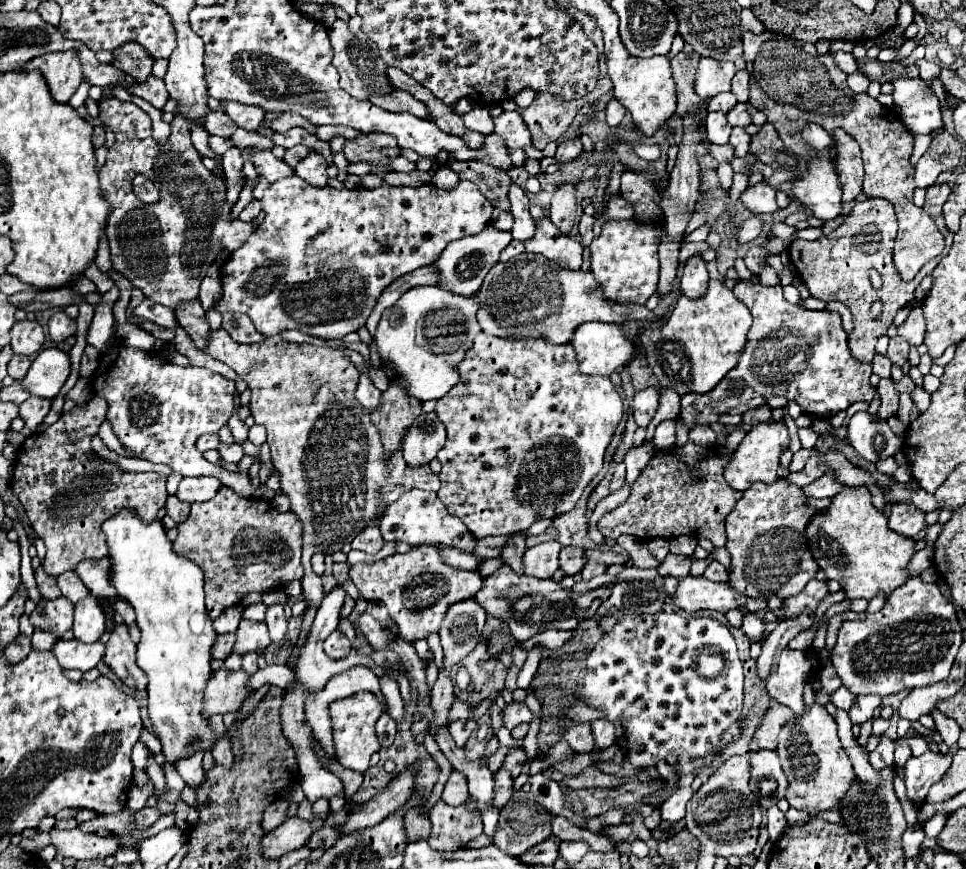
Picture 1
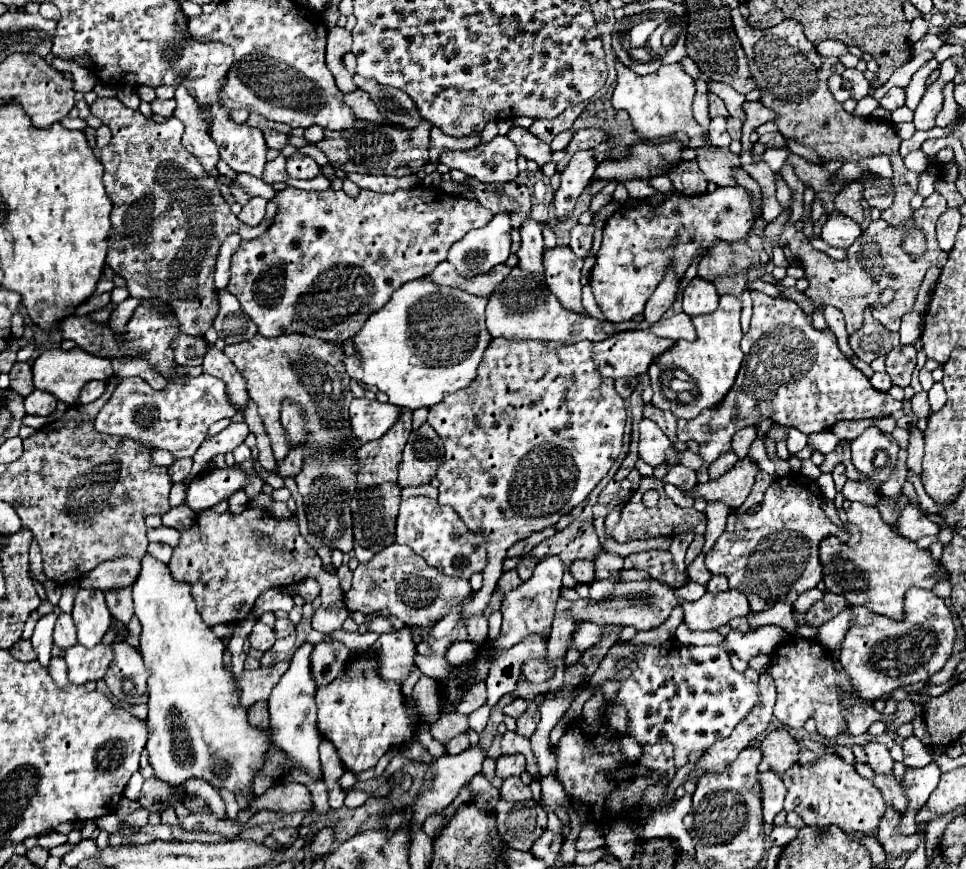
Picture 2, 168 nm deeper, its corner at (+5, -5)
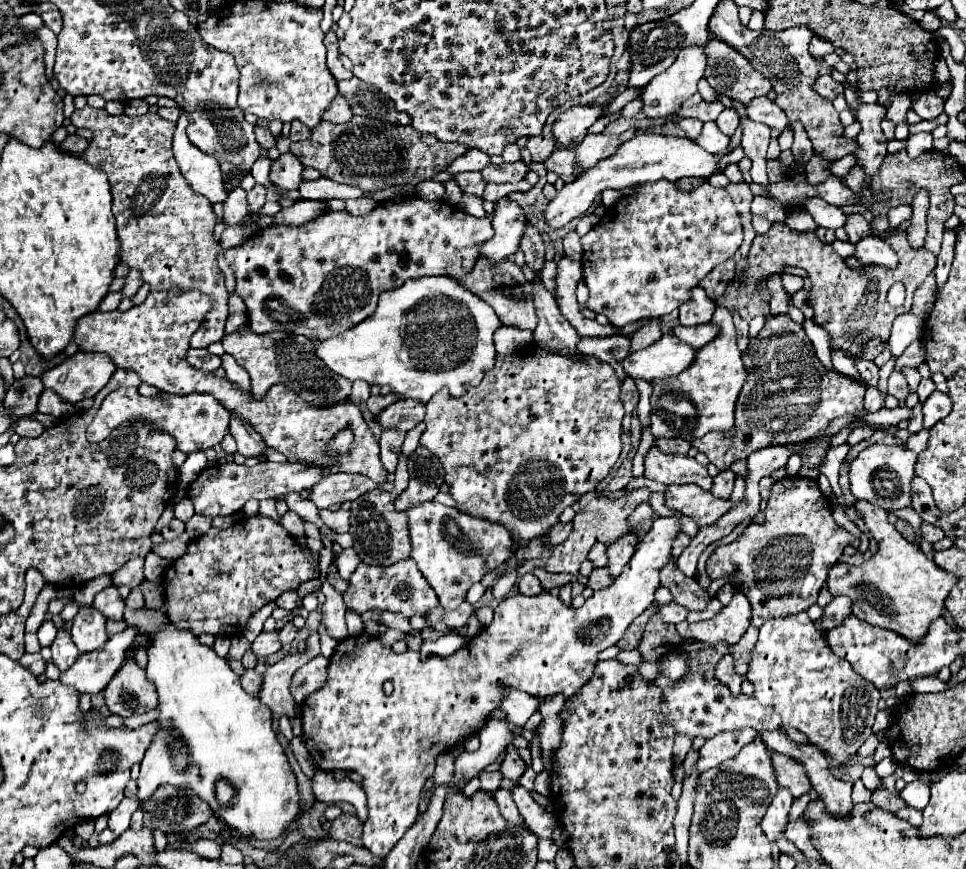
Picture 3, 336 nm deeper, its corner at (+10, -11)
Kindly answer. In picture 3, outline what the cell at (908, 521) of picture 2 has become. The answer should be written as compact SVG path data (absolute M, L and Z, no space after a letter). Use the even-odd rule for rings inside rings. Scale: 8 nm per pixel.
M923 522L923 526L921 526L921 536L927 540L927 542L937 542L937 540L941 540L945 534L943 534L943 530L941 528L937 528L937 526L933 526L933 524L927 524L927 522Z

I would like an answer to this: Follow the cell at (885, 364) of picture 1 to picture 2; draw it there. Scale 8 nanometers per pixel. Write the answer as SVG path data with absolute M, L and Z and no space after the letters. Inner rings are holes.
M878 372L878 374L874 374L874 376L870 378L870 382L872 382L874 388L880 388L882 392L888 392L890 386L892 386L892 380L890 380L890 376L888 376L886 372Z

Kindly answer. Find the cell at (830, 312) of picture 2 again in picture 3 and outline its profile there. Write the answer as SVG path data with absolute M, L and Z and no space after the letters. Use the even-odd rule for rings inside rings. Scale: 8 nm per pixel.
M854 358L854 362L856 368L861 372L861 378L863 378L869 386L877 386L877 384L879 384L879 368L875 366L875 362L861 358Z

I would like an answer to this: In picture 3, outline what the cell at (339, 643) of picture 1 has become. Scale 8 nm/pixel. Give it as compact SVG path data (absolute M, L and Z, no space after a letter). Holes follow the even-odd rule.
M317 656L311 662L307 662L291 680L291 694L295 698L295 702L301 706L303 700L315 692L319 686L323 686L325 678L327 678L327 666L329 660L325 656Z

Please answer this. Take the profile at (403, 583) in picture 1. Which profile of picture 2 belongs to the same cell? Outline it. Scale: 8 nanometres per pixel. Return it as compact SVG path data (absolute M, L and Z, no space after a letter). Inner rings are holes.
M390 544L378 552L368 564L358 564L352 578L352 588L344 594L350 612L378 612L388 610L390 616L400 618L406 626L430 628L442 620L454 606L458 606L472 592L470 580L446 576L438 568L428 566L408 546Z

